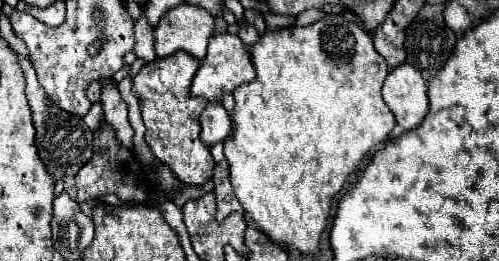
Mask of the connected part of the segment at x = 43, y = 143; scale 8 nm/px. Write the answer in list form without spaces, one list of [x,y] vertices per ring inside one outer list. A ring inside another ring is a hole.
[[[19,55],[19,63],[21,63],[25,79],[27,79],[27,99],[29,99],[29,107],[31,107],[31,113],[33,113],[33,125],[37,129],[35,145],[39,149],[39,157],[45,161],[45,167],[51,173],[53,179],[63,179],[67,175],[77,175],[77,171],[91,159],[93,131],[83,123],[81,117],[75,117],[75,115],[69,115],[69,113],[57,109],[45,97],[39,81],[37,81],[35,69],[33,69],[33,65],[27,57]]]

